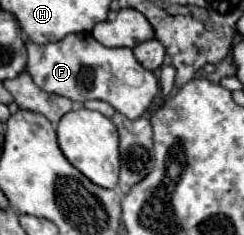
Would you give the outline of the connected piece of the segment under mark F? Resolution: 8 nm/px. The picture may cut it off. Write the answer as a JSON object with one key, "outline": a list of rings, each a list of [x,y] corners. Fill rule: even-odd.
{"outline":[[[69,34],[63,40],[57,42],[47,42],[43,46],[33,44],[27,40],[27,72],[31,74],[33,82],[37,86],[41,86],[41,90],[51,92],[51,94],[59,94],[65,96],[77,104],[85,104],[87,100],[105,100],[109,102],[117,112],[121,112],[123,116],[135,120],[141,118],[145,114],[145,110],[151,106],[153,96],[157,94],[157,78],[153,76],[153,72],[145,70],[133,56],[131,48],[107,48],[103,44],[99,44],[91,34]],[[129,74],[135,74],[135,82],[127,80]]]}

